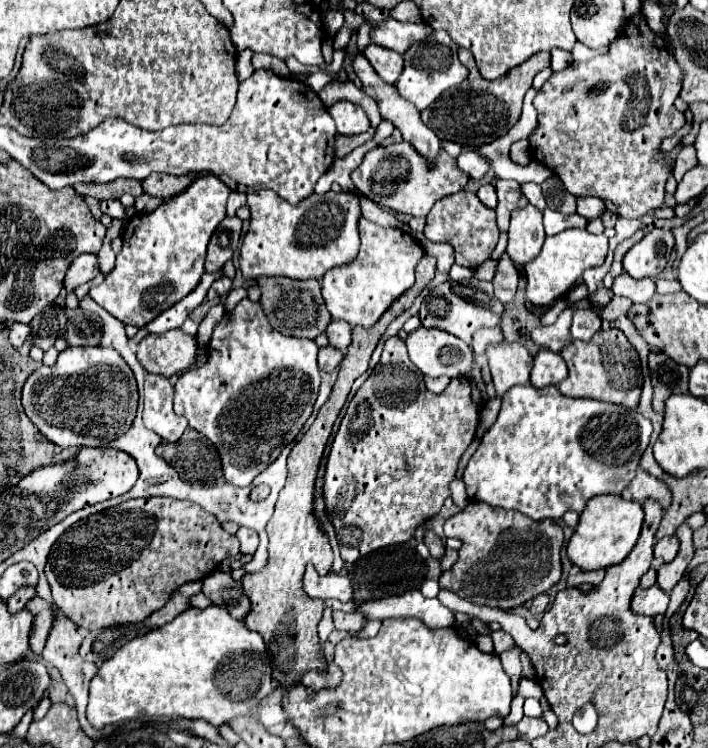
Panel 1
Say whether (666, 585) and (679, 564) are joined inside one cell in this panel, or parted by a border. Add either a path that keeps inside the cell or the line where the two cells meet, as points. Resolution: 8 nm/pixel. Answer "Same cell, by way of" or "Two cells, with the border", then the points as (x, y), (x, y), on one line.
Same cell, by way of (667, 582)

